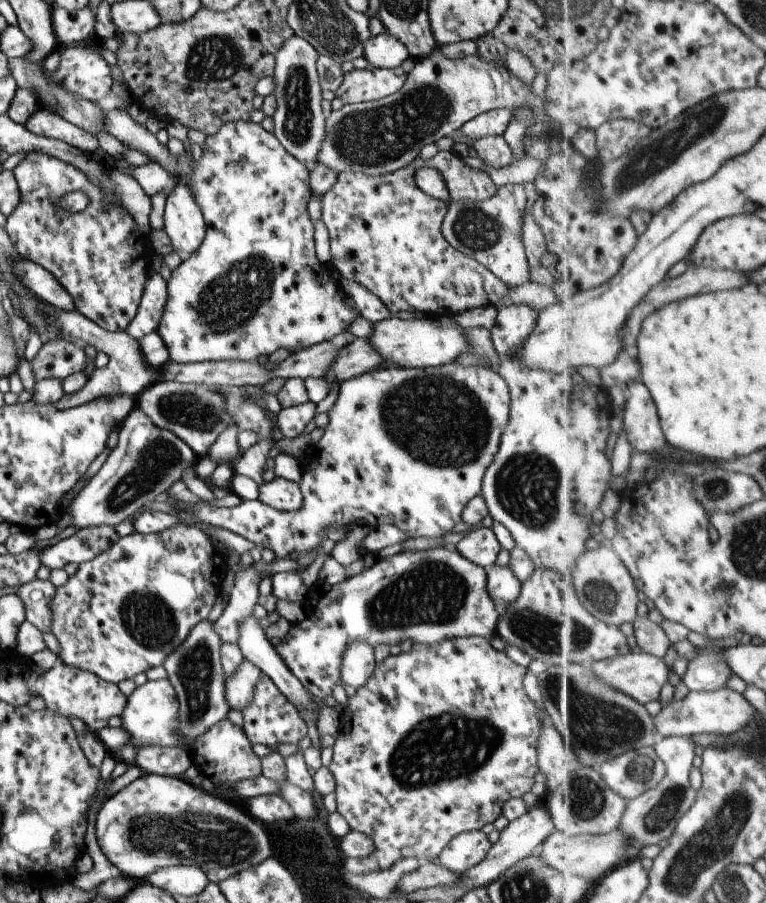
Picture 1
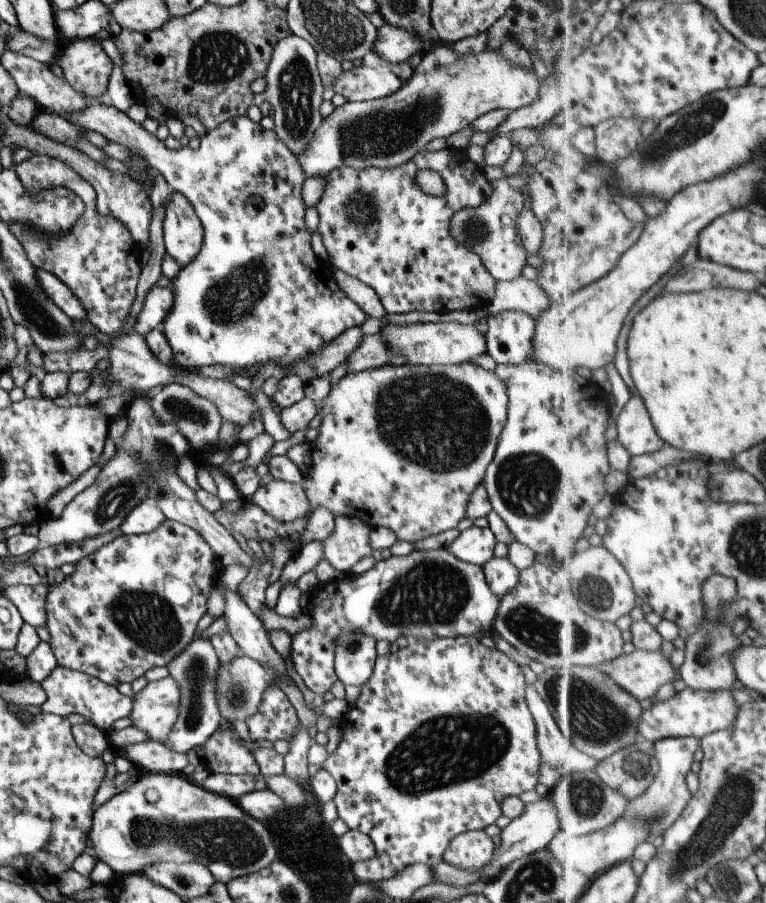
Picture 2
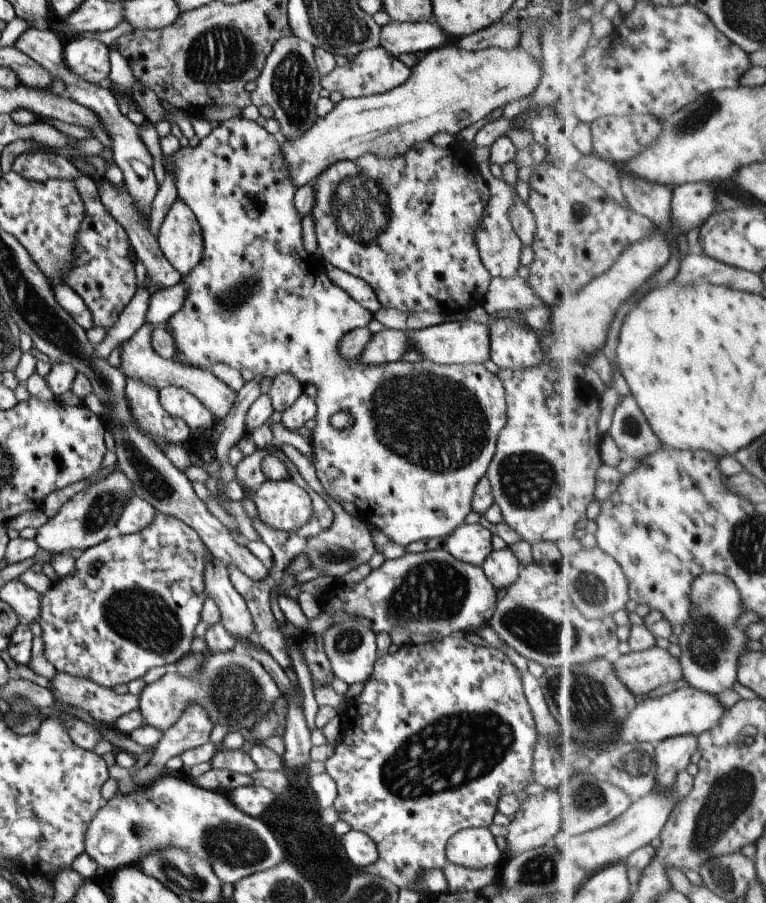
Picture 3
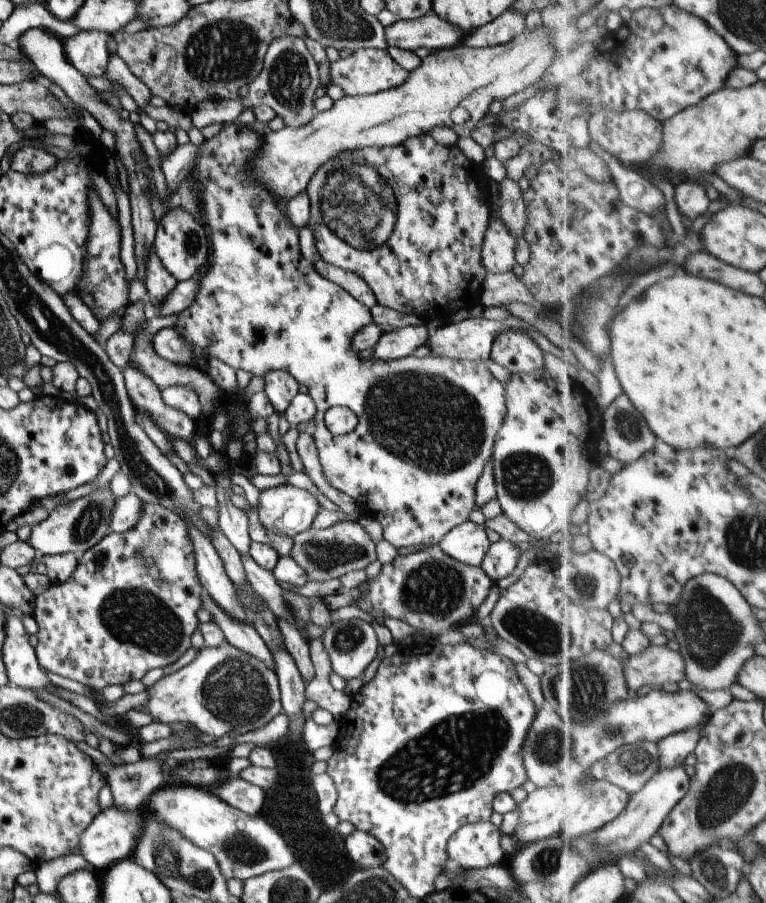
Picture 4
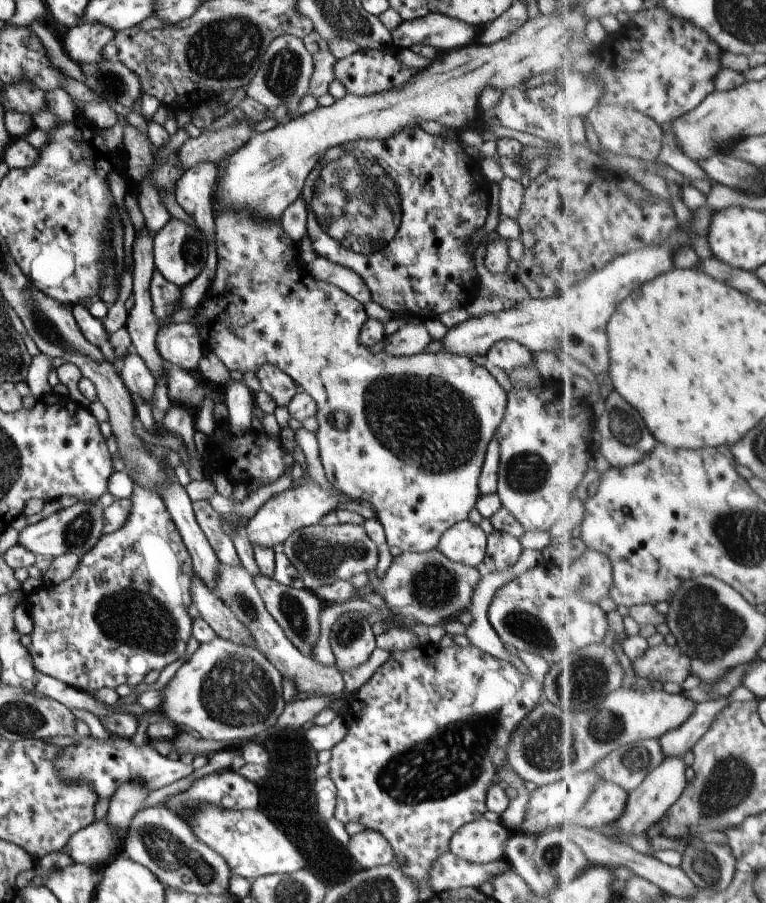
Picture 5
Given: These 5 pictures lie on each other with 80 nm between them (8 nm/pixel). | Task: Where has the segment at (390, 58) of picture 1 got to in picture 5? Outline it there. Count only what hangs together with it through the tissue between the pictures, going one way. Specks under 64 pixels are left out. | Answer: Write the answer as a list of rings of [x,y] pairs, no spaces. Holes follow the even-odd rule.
[[[431,9],[422,18],[401,21],[399,26],[390,30],[390,42],[396,49],[409,49],[413,44],[424,44],[441,53],[475,42],[478,30]]]

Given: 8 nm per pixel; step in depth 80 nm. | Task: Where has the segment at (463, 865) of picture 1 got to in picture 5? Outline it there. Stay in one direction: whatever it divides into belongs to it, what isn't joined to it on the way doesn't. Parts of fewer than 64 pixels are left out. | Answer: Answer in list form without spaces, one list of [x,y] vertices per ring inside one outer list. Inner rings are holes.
[[[477,819],[460,826],[451,835],[448,850],[461,860],[484,865],[503,859],[509,834],[500,822]]]

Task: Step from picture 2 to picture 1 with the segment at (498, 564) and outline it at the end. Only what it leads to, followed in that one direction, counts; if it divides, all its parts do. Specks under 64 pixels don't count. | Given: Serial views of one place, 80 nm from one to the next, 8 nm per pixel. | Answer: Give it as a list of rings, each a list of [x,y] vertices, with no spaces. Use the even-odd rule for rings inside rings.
[[[494,565],[486,571],[486,591],[499,613],[515,600],[520,585],[508,566]]]

